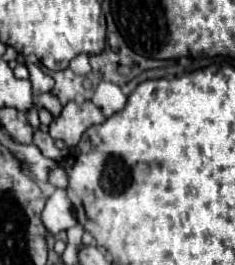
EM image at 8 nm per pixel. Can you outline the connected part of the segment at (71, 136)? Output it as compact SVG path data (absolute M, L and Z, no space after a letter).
M69 102L63 106L61 114L57 118L53 118L53 122L49 124L49 134L55 140L63 140L67 144L67 148L75 148L77 142L81 140L81 134L93 126L93 124L101 124L105 120L103 112L93 104L93 102Z

